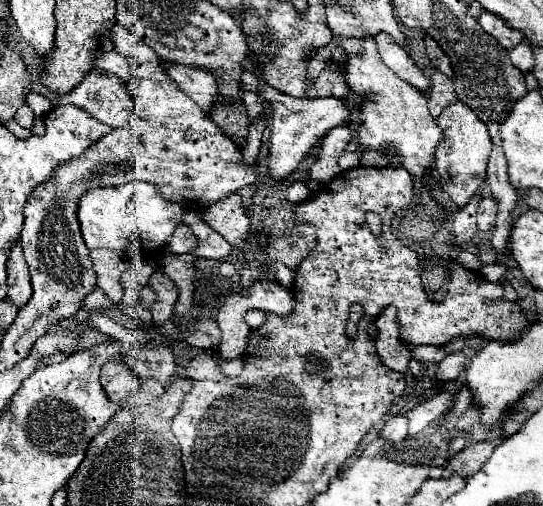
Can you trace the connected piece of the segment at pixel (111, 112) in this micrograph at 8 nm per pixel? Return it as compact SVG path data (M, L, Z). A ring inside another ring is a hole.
M91 70L71 94L60 96L53 105L55 107L66 104L81 106L103 124L117 128L117 126L123 126L125 122L125 116L119 116L117 92L127 92L123 80L103 74L99 70Z

